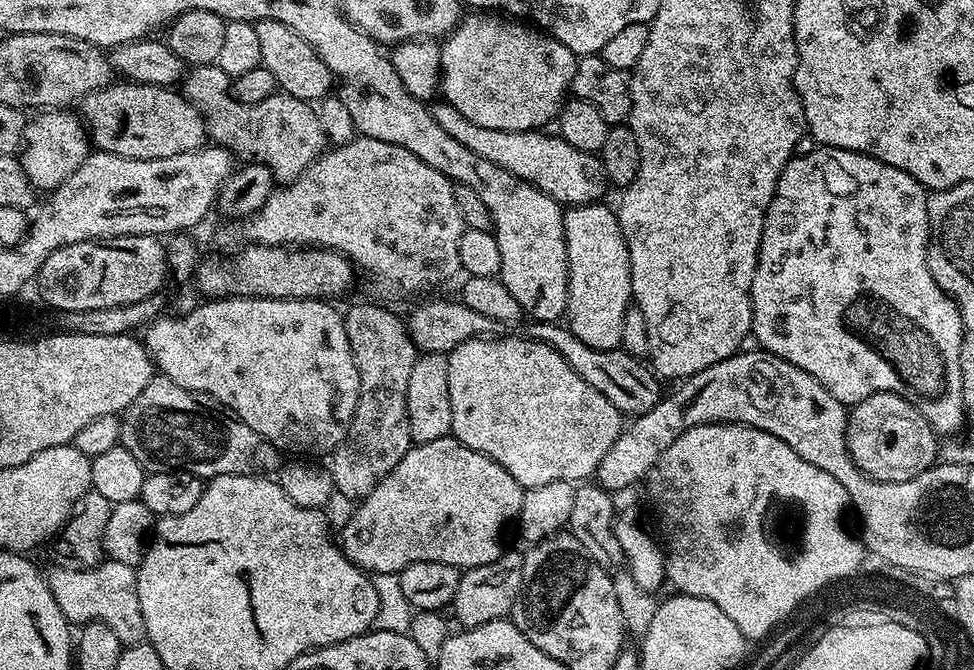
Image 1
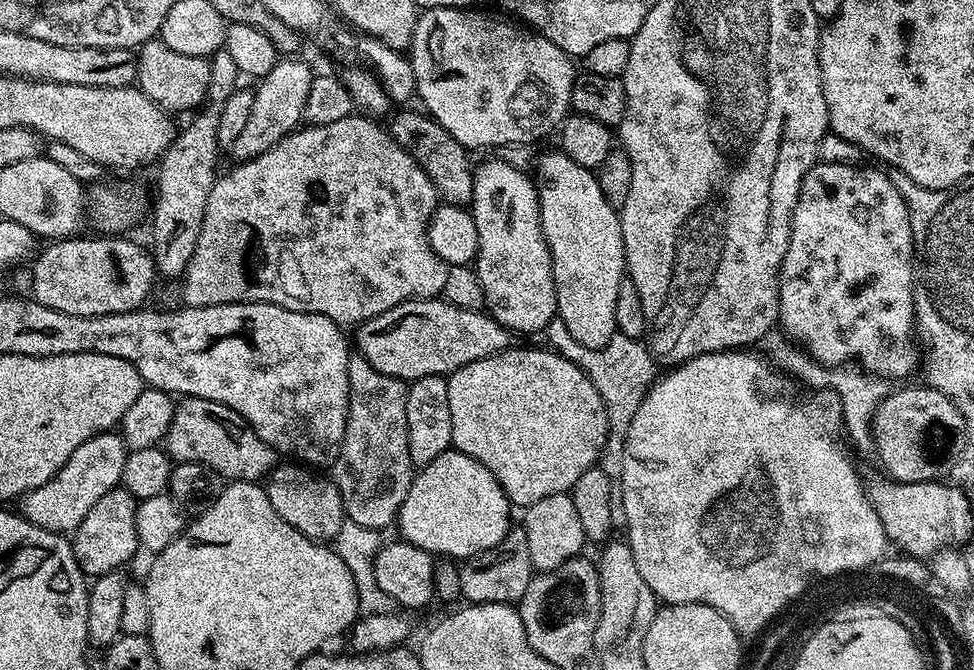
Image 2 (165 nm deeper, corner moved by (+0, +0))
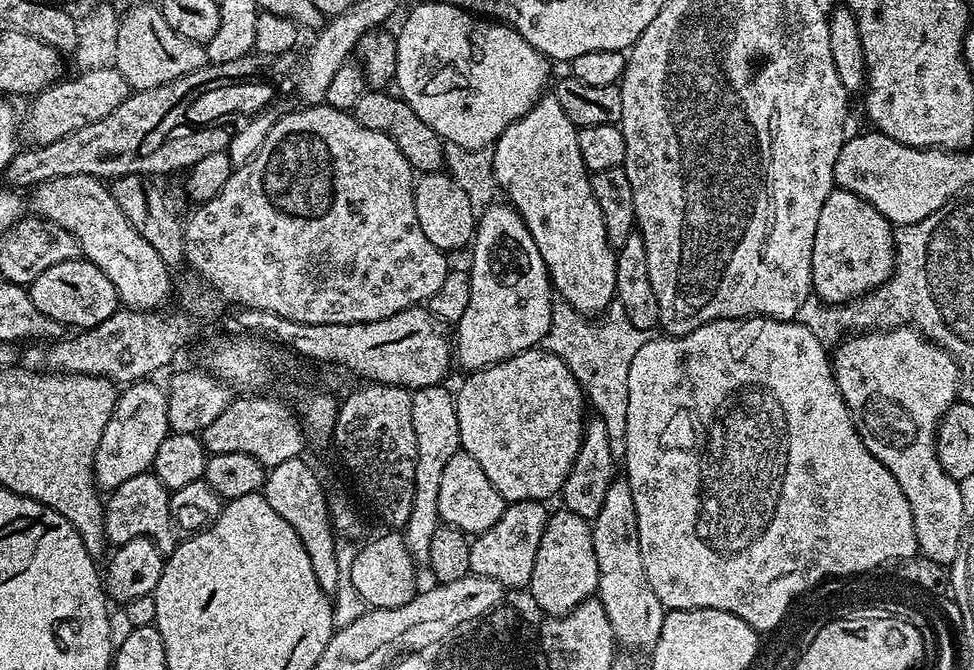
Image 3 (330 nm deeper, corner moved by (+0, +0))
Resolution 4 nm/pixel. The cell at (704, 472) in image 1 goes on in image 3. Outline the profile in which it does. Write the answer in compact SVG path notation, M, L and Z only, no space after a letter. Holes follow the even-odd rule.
M748 316L744 320L715 320L706 326L698 326L698 330L685 336L664 334L661 337L661 340L646 341L636 353L631 353L630 356L629 401L627 403L625 456L622 461L622 472L630 482L630 494L634 494L634 514L638 514L638 546L642 546L642 566L646 570L646 578L650 582L654 594L658 594L665 609L726 610L743 620L745 618L779 618L785 611L789 599L795 593L800 593L801 588L805 588L805 585L812 584L817 577L824 576L824 573L852 572L852 569L866 568L868 565L876 564L876 561L884 560L885 557L910 558L917 555L914 514L910 510L910 502L906 502L906 494L902 494L902 486L898 486L894 474L890 474L890 470L886 470L886 466L882 466L882 462L878 462L878 458L874 458L874 454L870 454L870 450L866 450L866 446L854 426L850 410L842 398L842 390L838 390L829 349L822 342L818 342L818 338L814 338L814 334L810 334L810 330L806 330L806 326L796 323L795 320L775 320L769 316ZM768 602L774 602L780 606L774 608L774 612L768 612Z

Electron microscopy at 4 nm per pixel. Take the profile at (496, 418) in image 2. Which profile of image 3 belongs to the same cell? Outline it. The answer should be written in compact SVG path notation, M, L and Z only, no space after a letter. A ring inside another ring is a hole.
M534 347L522 354L518 354L514 358L506 358L502 362L492 364L489 368L480 368L476 372L465 375L465 377L464 385L461 386L460 392L458 388L455 393L461 449L468 452L470 458L474 458L474 462L478 462L478 466L482 466L482 474L486 474L486 478L490 478L490 486L494 486L494 490L498 490L498 494L502 494L505 502L513 500L551 501L551 496L555 492L557 495L563 489L566 478L574 466L574 458L580 449L586 423L586 415L584 416L584 408L586 410L585 392L580 383L575 380L574 374L568 369L566 362L562 358L556 357L550 350L541 350L539 347Z

